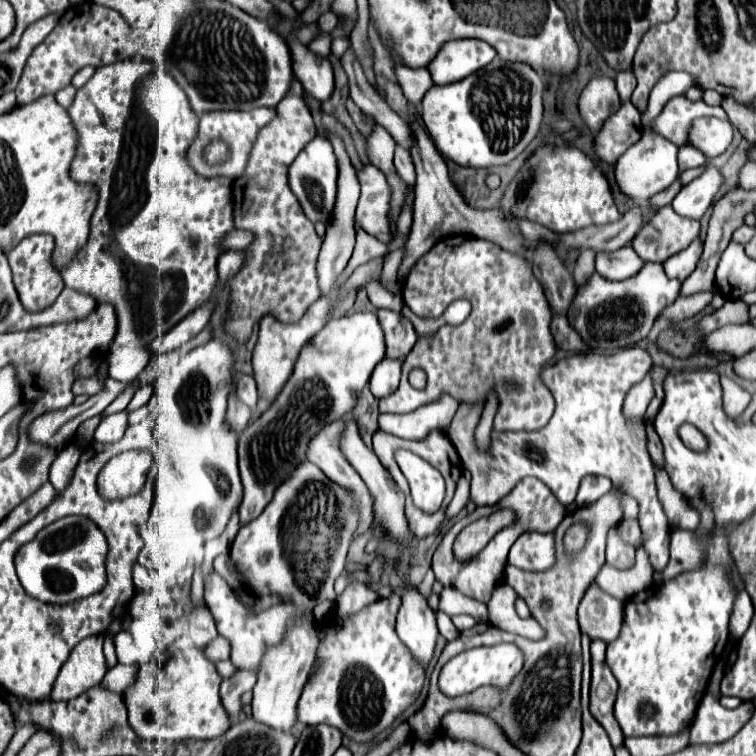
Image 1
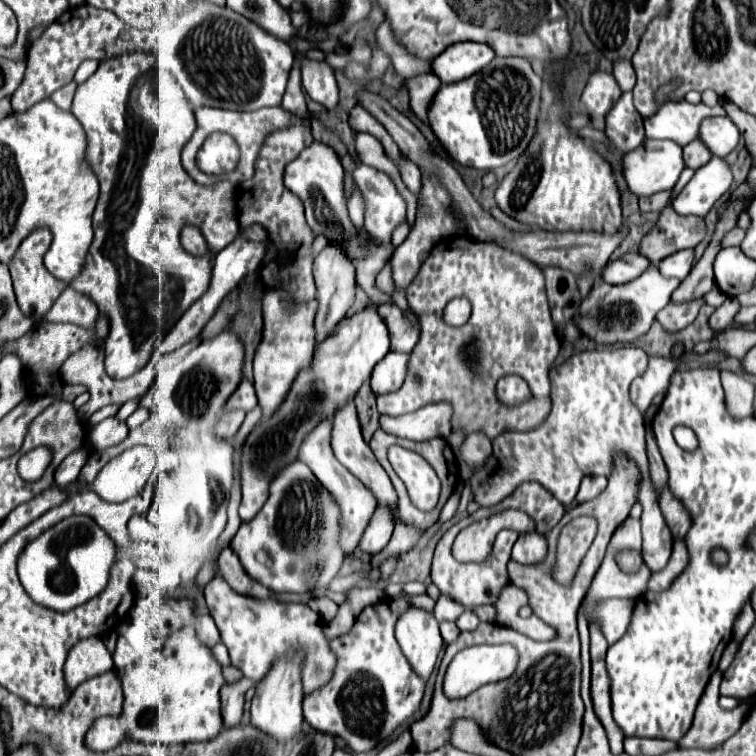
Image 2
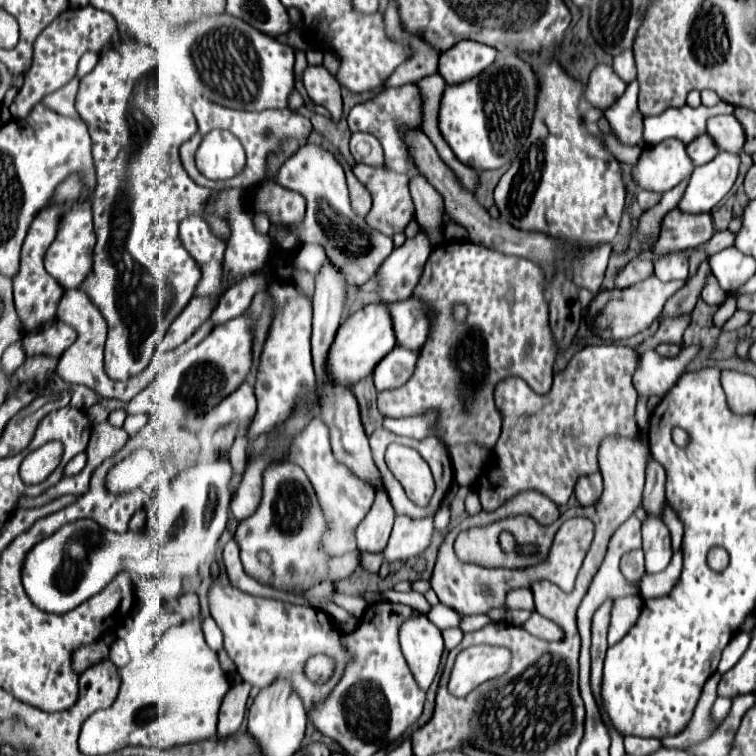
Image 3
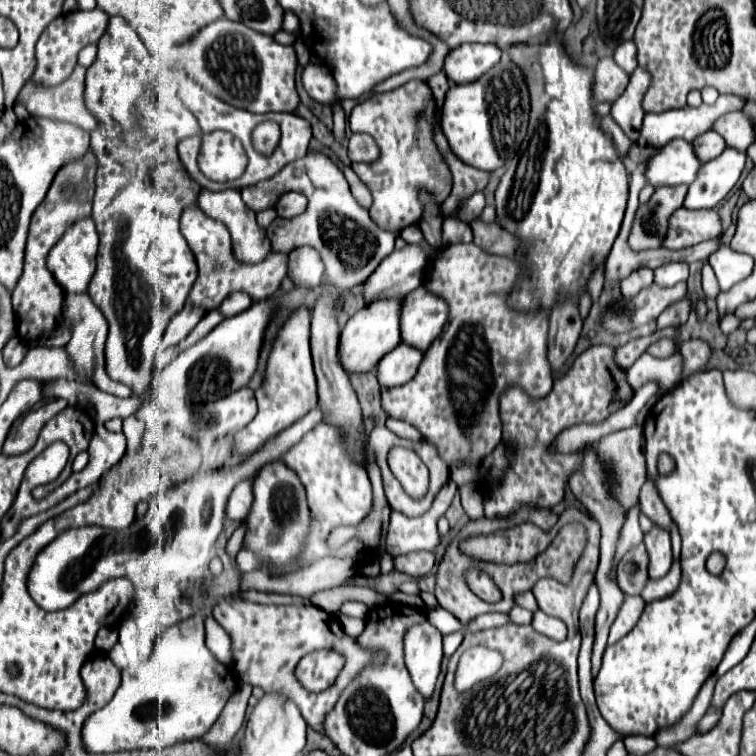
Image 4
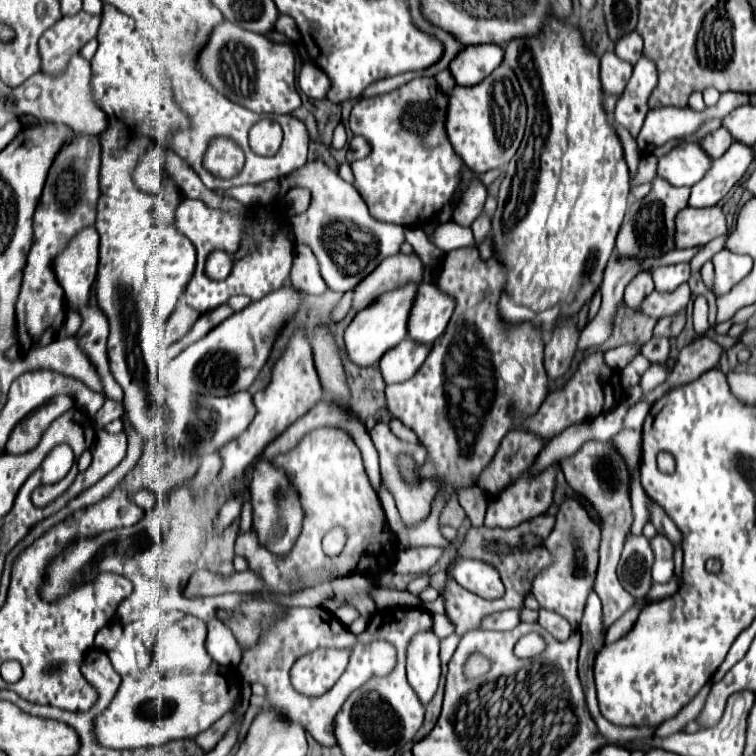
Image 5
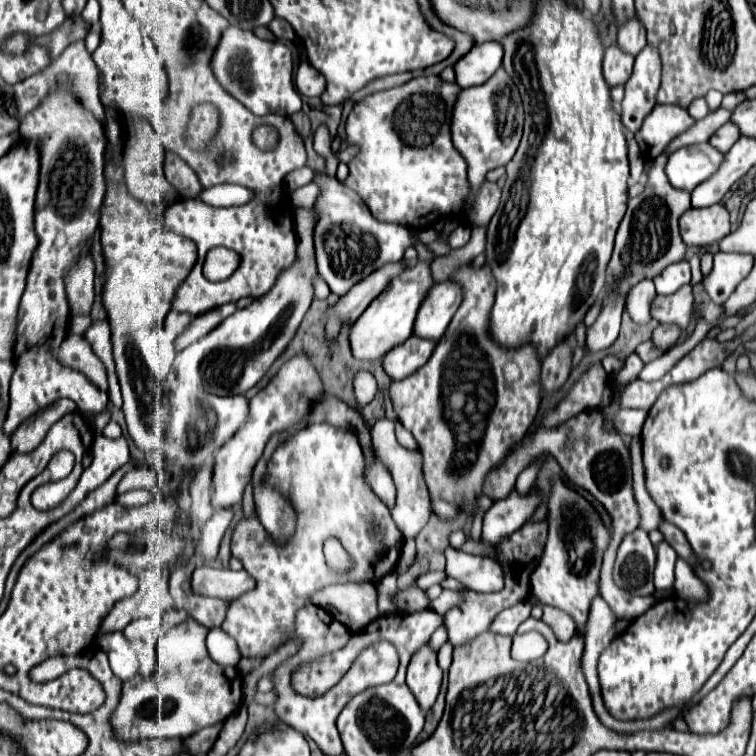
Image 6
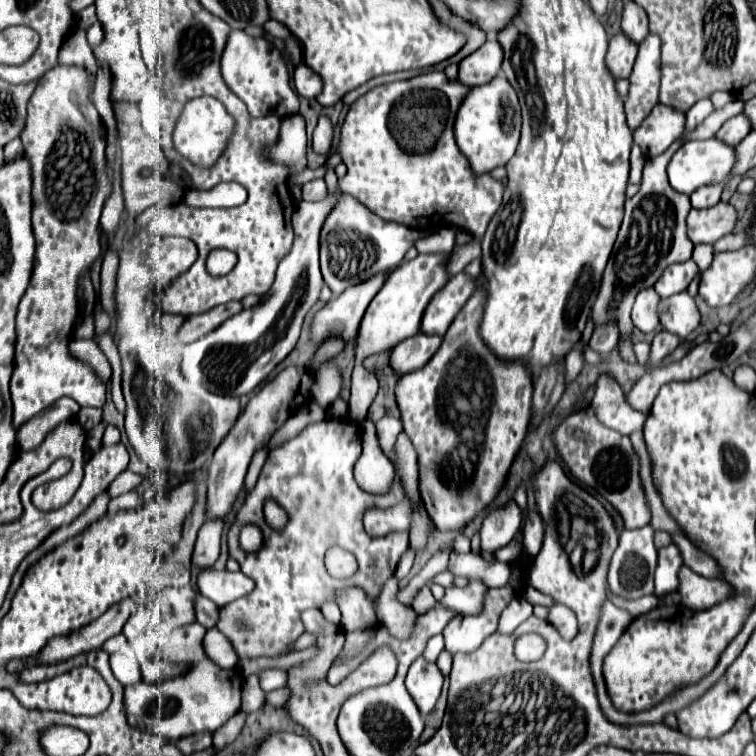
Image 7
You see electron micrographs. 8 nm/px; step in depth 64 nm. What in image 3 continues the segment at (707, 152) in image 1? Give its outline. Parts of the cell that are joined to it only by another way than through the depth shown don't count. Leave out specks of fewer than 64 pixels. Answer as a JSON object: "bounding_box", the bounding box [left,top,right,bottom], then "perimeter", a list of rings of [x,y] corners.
{"bounding_box":[706,114,744,154],"perimeter":[[[732,114],[710,118],[706,124],[706,134],[714,140],[720,152],[736,154],[744,148],[744,130],[740,128],[740,122]]]}

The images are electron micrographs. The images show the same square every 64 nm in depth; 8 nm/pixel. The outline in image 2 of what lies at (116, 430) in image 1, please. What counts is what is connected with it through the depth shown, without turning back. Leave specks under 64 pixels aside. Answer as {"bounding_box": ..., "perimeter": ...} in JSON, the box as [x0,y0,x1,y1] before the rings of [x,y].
{"bounding_box":[90,416,128,450],"perimeter":[[[112,416],[112,418],[102,420],[100,424],[96,424],[90,430],[90,444],[96,450],[104,450],[104,448],[110,448],[110,446],[120,444],[126,436],[128,436],[126,422],[122,422],[116,416]]]}

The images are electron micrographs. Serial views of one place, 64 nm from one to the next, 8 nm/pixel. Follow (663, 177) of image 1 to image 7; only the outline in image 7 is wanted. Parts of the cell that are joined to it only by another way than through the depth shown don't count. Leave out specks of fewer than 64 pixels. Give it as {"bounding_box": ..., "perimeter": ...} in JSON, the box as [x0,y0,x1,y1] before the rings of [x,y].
{"bounding_box":[668,138,734,194],"perimeter":[[[716,138],[686,142],[684,146],[678,148],[678,152],[672,156],[672,160],[668,164],[670,186],[678,192],[692,194],[696,188],[700,188],[704,184],[724,180],[728,176],[728,172],[732,170],[732,162],[734,162],[734,148],[726,146],[726,144],[720,144]]]}

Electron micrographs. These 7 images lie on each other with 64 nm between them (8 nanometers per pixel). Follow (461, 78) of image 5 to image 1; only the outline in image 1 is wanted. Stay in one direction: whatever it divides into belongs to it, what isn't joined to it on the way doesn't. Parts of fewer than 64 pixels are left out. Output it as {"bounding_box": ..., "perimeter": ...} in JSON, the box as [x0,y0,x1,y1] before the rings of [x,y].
{"bounding_box":[426,38,496,84],"perimeter":[[[460,38],[446,42],[426,68],[430,70],[434,84],[450,84],[484,68],[494,56],[496,50],[488,42]]]}

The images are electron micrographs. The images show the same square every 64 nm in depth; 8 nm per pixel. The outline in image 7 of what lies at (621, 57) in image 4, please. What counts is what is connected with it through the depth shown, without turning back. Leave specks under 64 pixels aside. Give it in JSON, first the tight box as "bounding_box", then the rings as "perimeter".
{"bounding_box":[622,2,648,44],"perimeter":[[[628,2],[624,6],[622,34],[628,40],[632,40],[634,44],[640,44],[648,36],[648,18],[646,18],[646,12],[636,2]]]}

